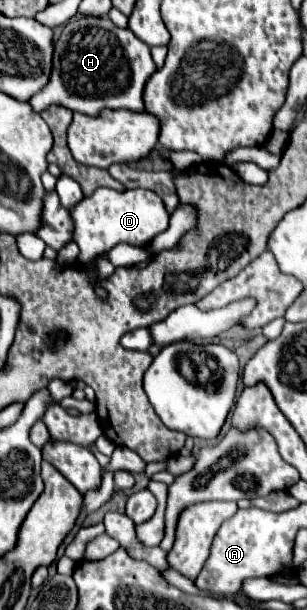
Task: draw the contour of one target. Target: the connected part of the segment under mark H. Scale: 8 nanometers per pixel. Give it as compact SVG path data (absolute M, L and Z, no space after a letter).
M72 17L62 31L62 37L54 43L54 63L48 85L36 93L28 103L36 113L44 111L48 105L56 103L84 115L96 115L100 109L128 109L144 111L144 85L148 77L156 71L156 65L150 57L150 47L140 41L130 29L118 29L108 17Z

